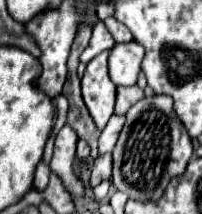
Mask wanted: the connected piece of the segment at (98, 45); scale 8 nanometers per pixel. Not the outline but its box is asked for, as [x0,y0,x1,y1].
[81,21,115,63]

